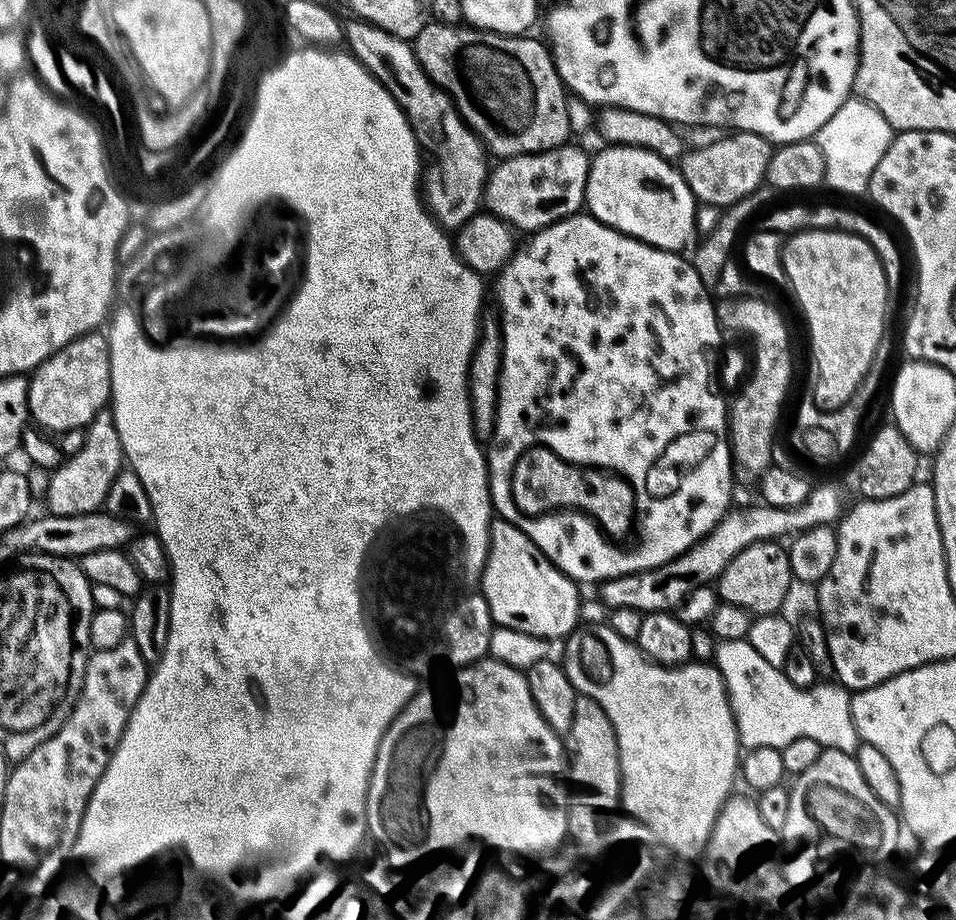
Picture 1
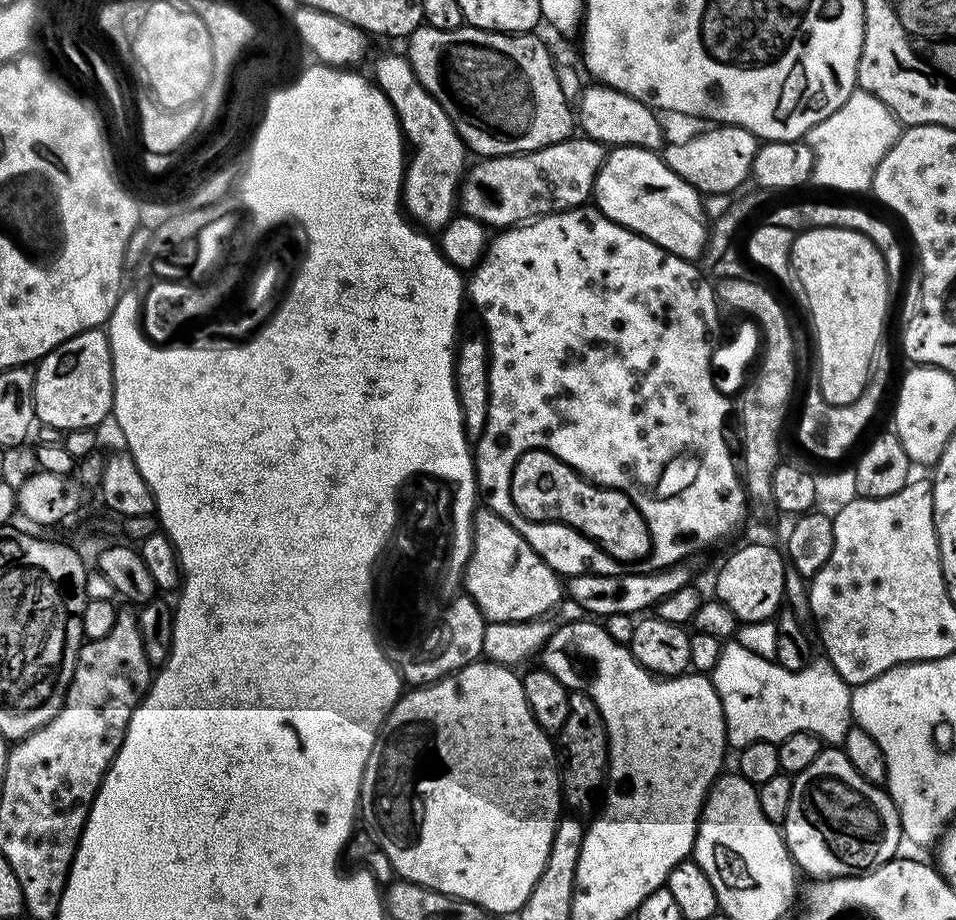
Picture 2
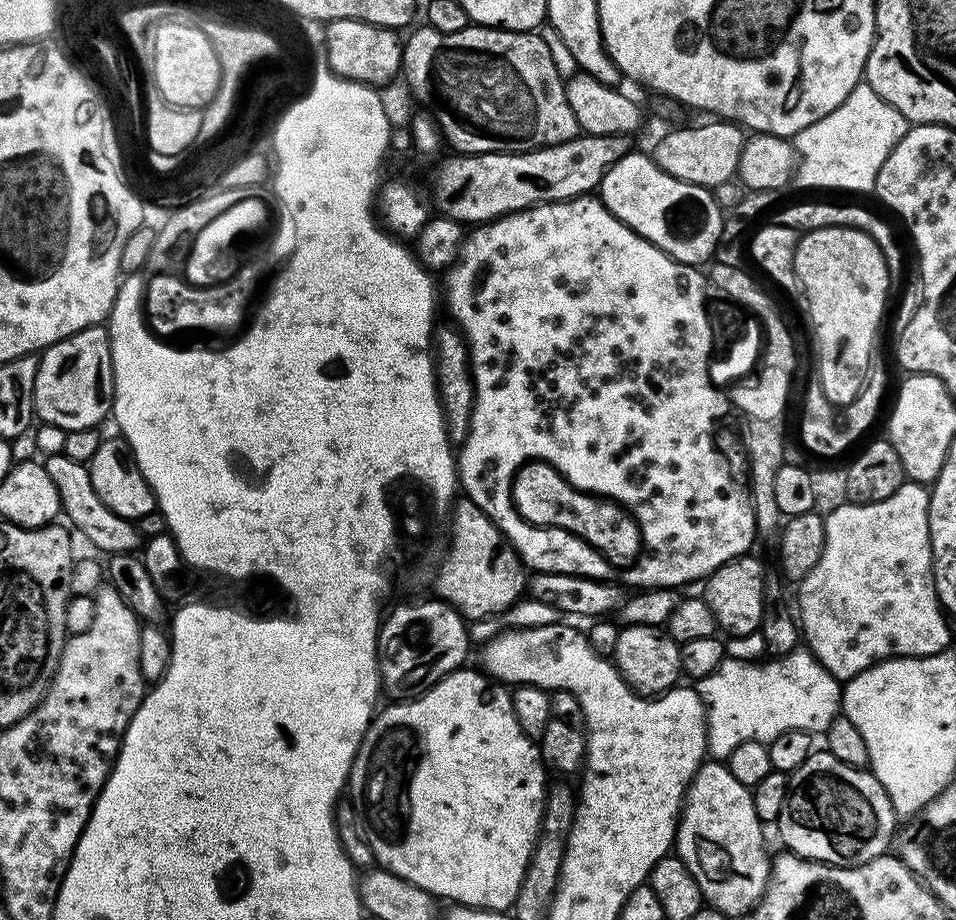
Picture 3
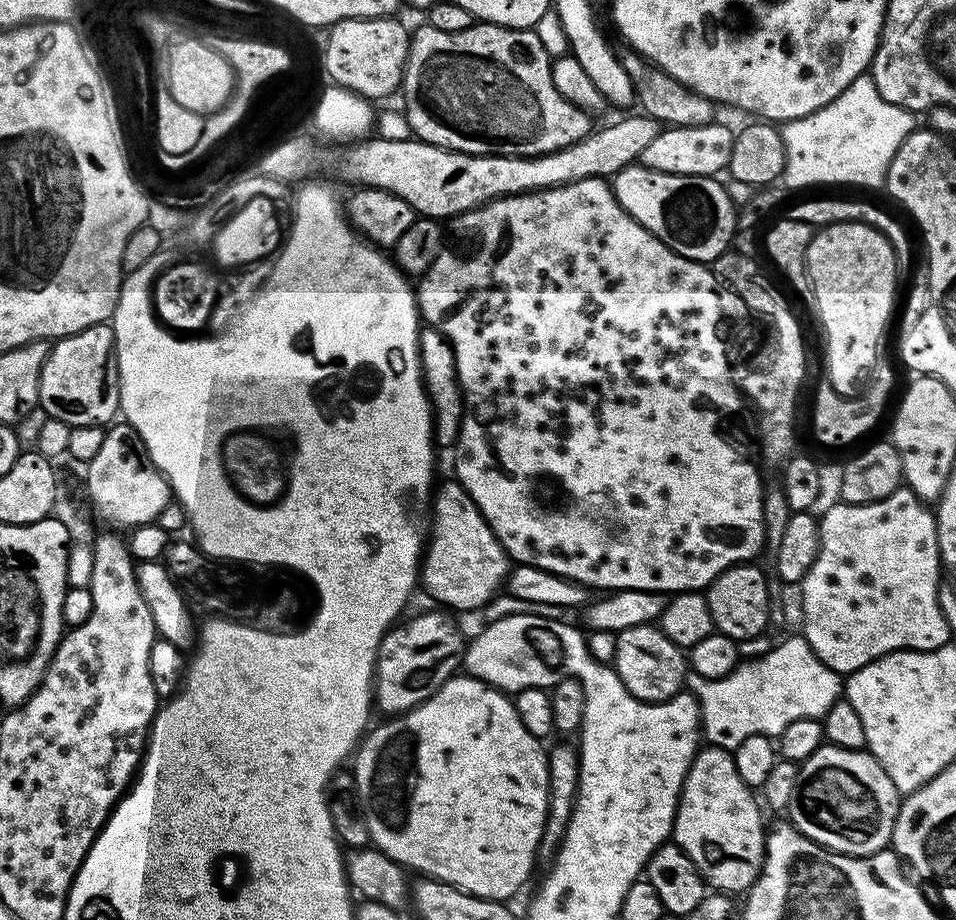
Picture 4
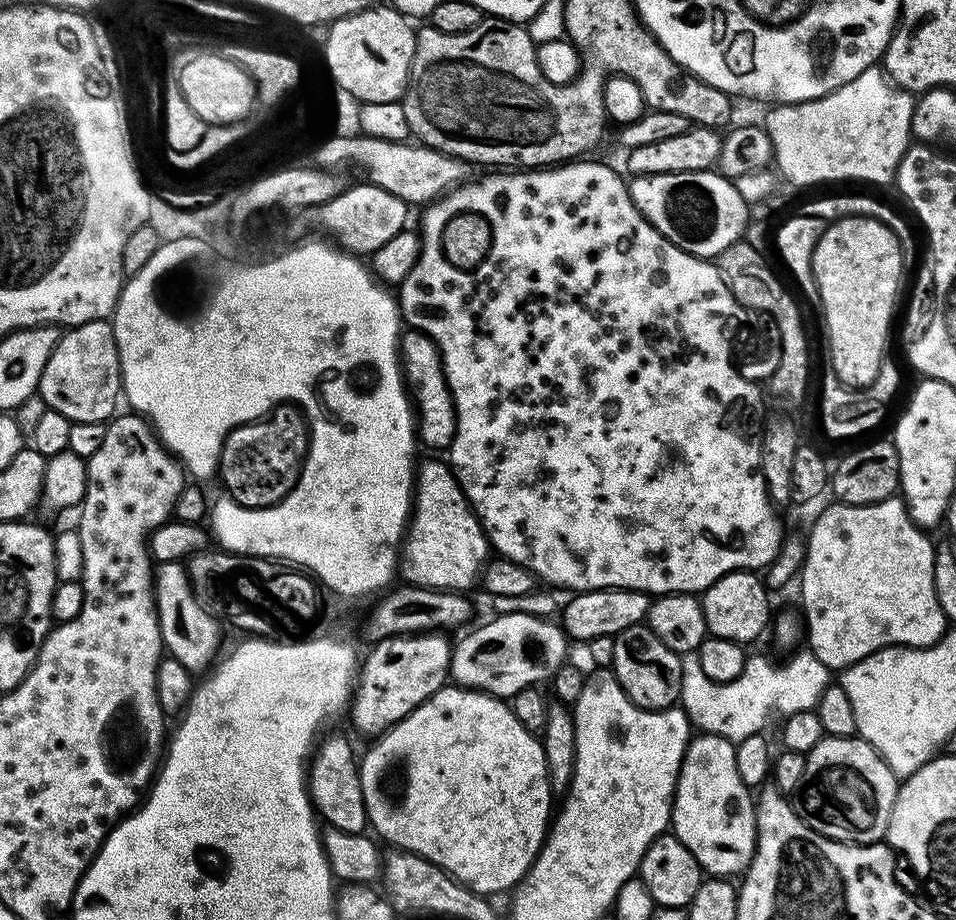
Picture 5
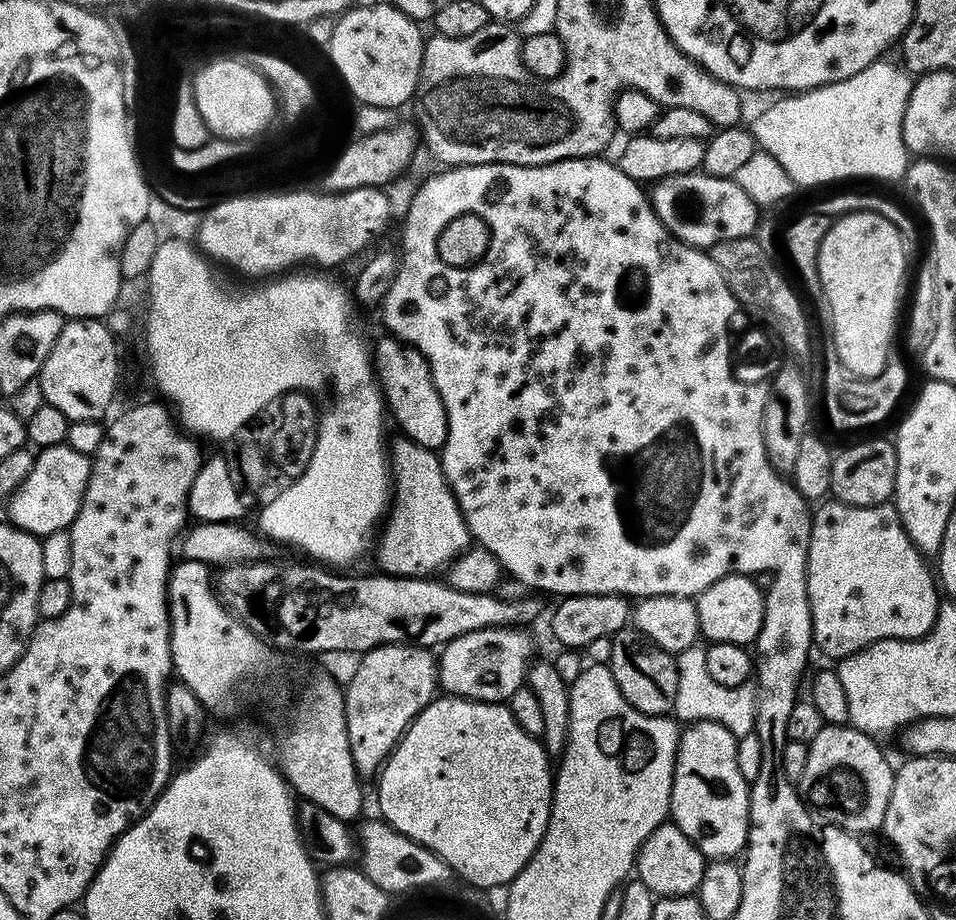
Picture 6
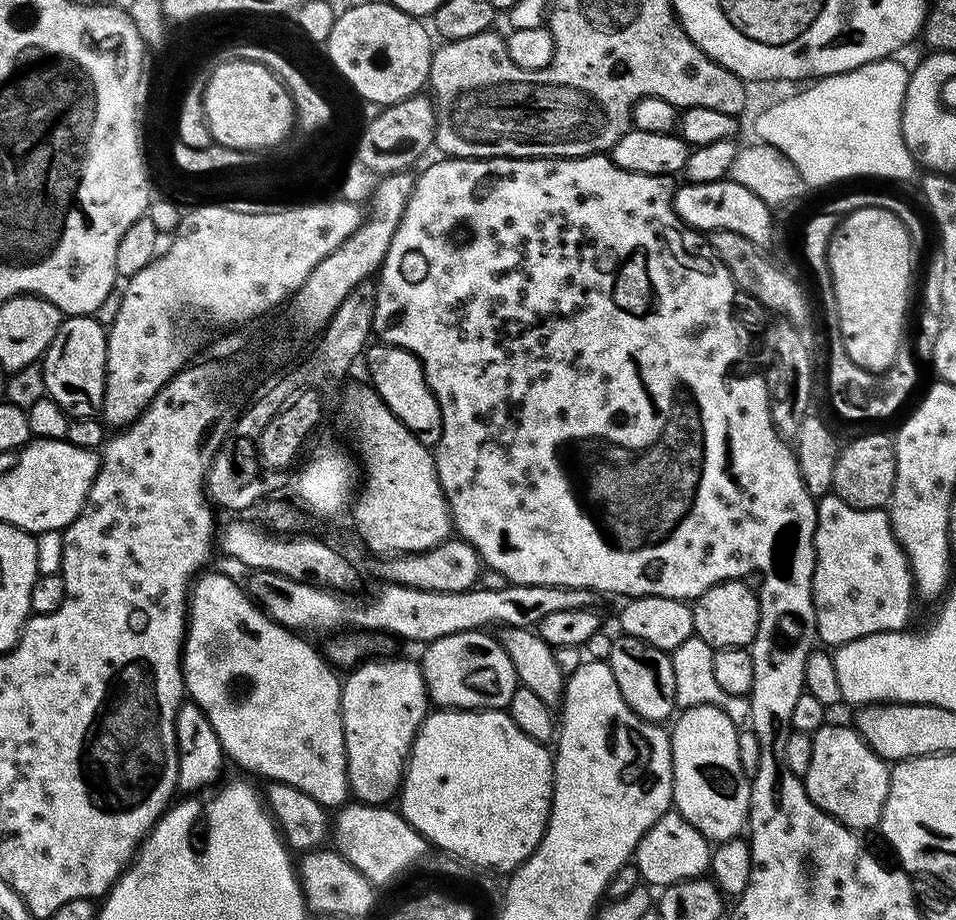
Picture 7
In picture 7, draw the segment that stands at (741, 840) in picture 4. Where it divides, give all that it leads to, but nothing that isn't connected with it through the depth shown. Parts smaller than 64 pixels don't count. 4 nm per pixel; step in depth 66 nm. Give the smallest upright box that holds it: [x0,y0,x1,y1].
[670,704,752,842]

